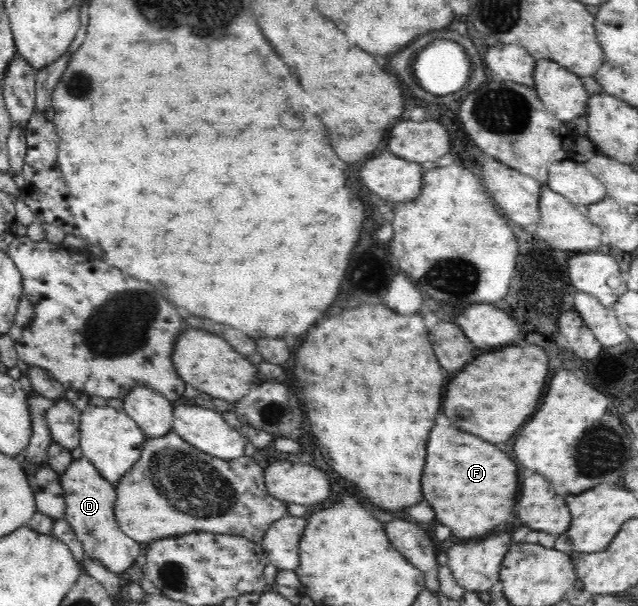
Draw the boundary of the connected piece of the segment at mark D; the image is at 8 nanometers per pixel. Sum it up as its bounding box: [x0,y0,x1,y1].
[60,457,141,576]

